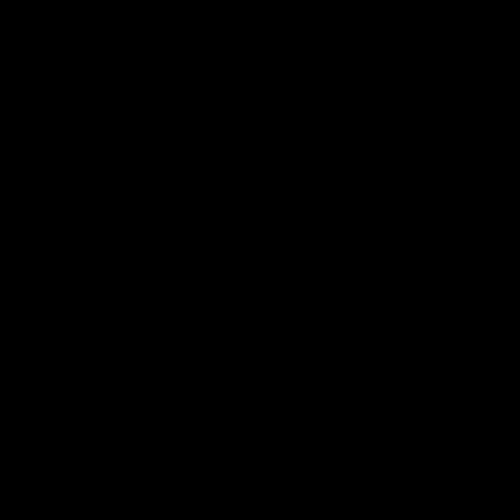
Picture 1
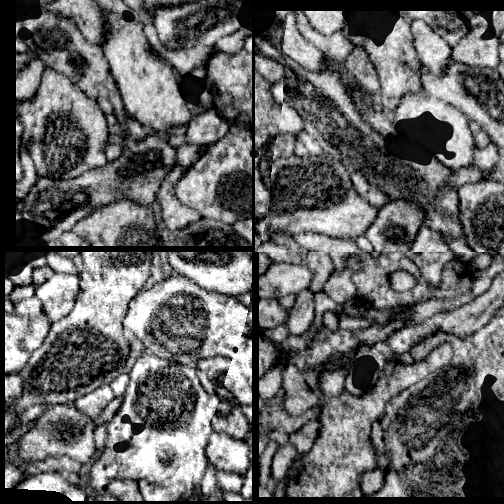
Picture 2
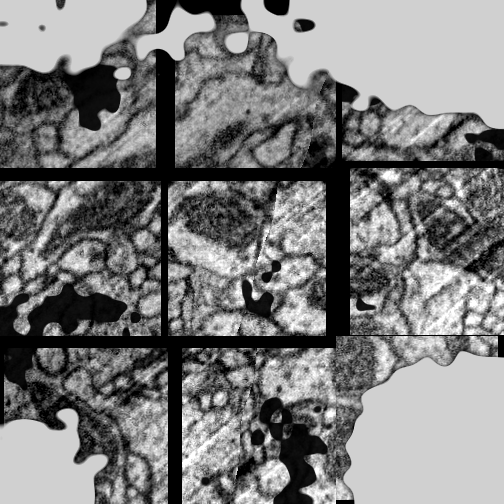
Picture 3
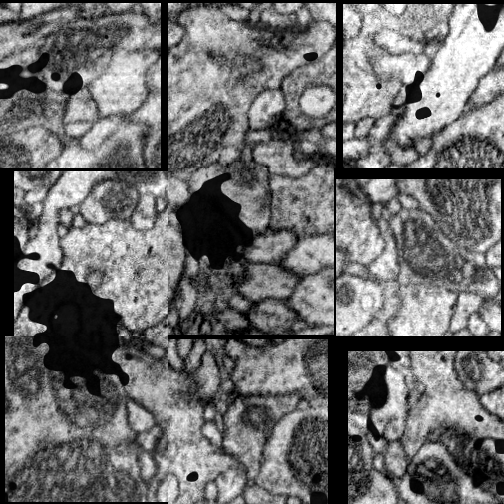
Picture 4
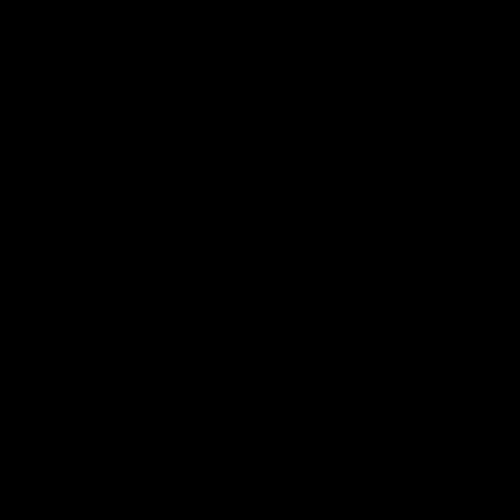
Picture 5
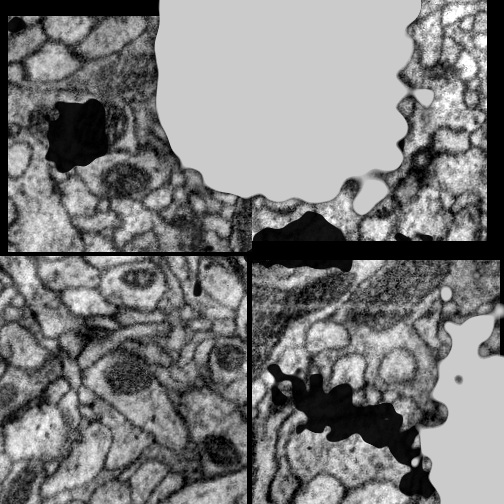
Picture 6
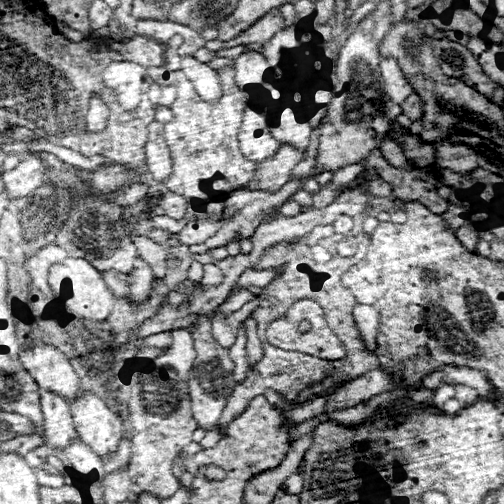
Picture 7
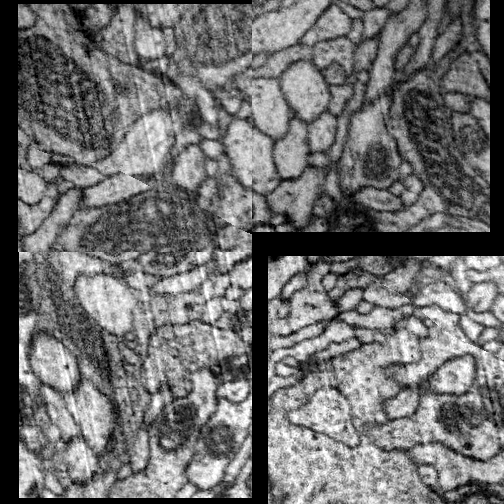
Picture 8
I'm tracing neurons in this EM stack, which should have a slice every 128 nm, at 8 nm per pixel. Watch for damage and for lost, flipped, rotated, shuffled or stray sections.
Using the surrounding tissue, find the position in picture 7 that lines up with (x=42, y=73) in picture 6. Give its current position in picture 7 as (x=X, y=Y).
(x=122, y=459)

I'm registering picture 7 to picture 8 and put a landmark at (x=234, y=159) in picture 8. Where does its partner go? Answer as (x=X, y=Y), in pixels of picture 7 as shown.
(x=192, y=107)

